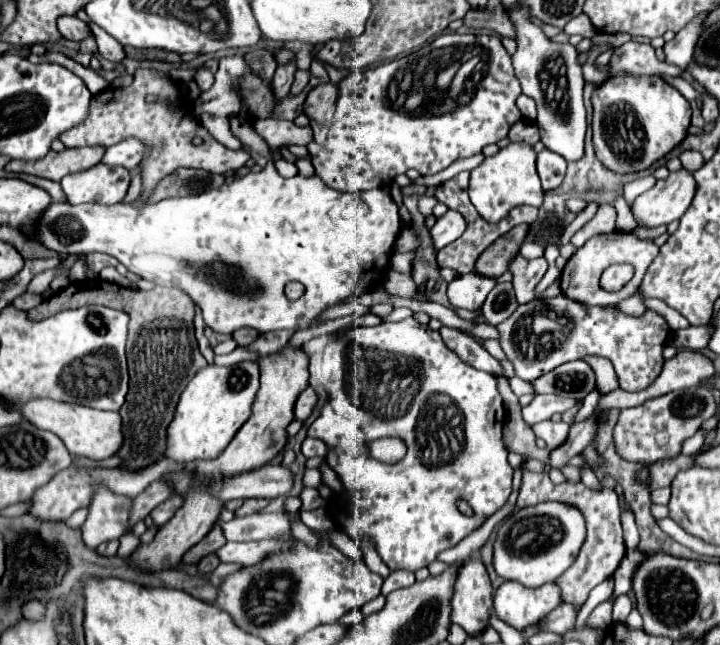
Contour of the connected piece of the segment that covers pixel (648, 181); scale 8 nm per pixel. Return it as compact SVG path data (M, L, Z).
M652 174L642 176L642 178L634 180L634 182L630 182L630 184L624 188L624 198L626 198L626 202L632 204L632 200L634 200L638 194L646 192L650 186L652 186Z

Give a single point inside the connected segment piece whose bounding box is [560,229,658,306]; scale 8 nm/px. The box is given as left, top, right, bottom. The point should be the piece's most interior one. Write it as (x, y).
(580, 280)

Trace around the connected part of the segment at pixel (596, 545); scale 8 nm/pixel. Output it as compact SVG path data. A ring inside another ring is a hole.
M524 472L522 486L518 492L516 506L524 508L530 504L538 502L548 502L548 500L562 500L566 504L574 504L576 508L582 510L586 516L586 528L588 528L588 540L582 546L582 552L578 554L576 562L556 580L556 586L562 592L562 604L572 604L576 610L582 608L586 602L590 590L598 586L600 582L612 578L612 574L618 568L618 562L626 554L626 546L622 540L622 524L620 524L620 506L618 506L618 494L614 488L602 488L602 490L590 490L584 484L552 484L548 474L532 474Z

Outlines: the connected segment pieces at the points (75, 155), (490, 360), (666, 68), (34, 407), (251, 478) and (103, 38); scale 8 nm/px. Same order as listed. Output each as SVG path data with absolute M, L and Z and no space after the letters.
M78 148L78 150L64 150L64 152L48 152L42 160L34 162L22 162L22 160L10 160L4 170L6 172L26 172L40 178L48 178L54 182L60 182L64 176L72 172L88 170L90 166L96 166L102 158L104 148Z
M442 326L440 334L442 334L444 344L450 350L454 350L466 364L470 364L470 366L474 366L478 370L490 372L492 376L502 376L504 374L498 360L494 356L490 356L490 352L486 352L476 338L464 334L464 332L456 330L456 328L448 328L448 326Z
M630 40L618 48L614 48L610 58L610 74L612 72L626 72L626 74L668 74L668 76L680 76L682 70L674 68L666 62L660 62L654 54L654 48L648 42L636 42Z
M32 398L20 406L22 416L34 424L40 430L50 430L54 432L68 452L72 456L86 456L92 460L102 460L114 456L114 452L122 444L122 432L120 432L120 416L118 412L104 412L104 410L94 410L82 404L70 404L70 402L58 402L52 398Z
M266 464L246 476L234 476L230 484L222 484L222 496L232 498L278 498L286 496L294 486L294 474L284 466Z
M88 22L94 38L96 38L96 44L98 44L98 52L102 58L106 60L112 60L112 62L120 62L124 60L124 50L122 46L118 44L118 40L114 40L106 30L102 30L98 24L94 22Z

